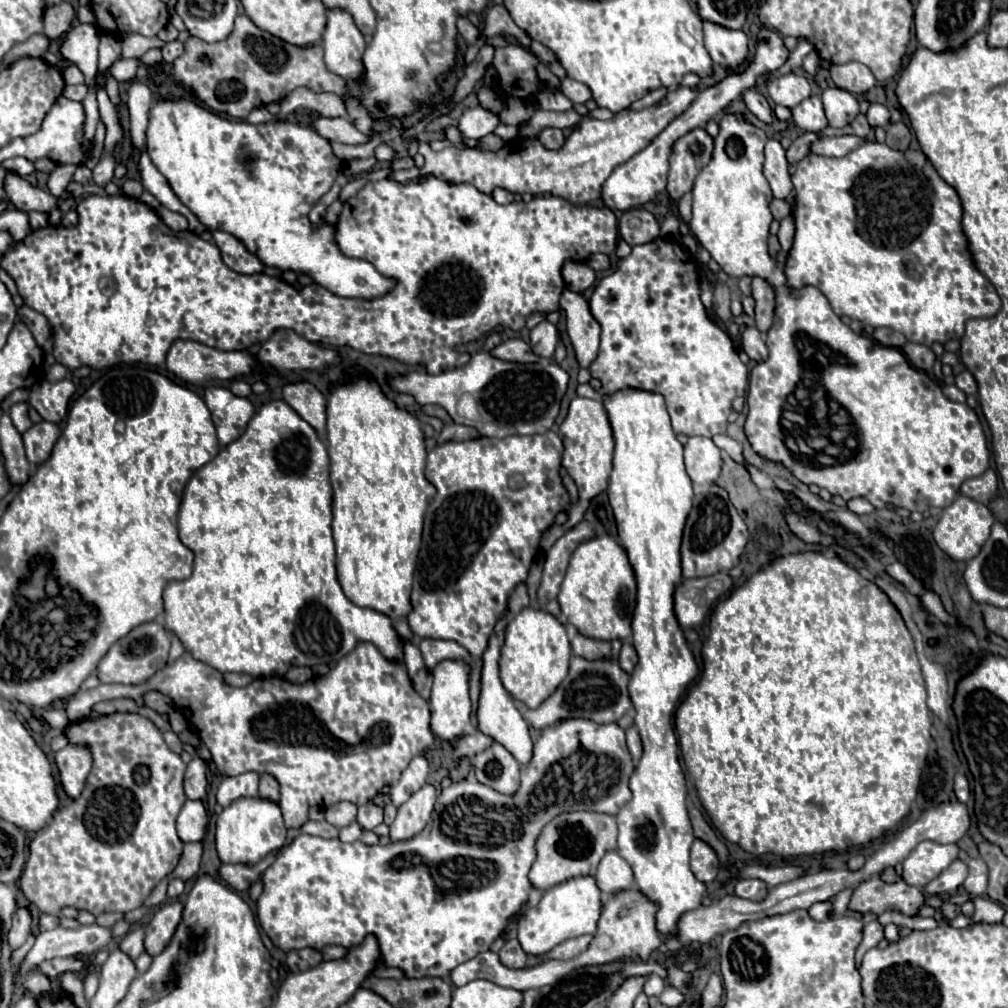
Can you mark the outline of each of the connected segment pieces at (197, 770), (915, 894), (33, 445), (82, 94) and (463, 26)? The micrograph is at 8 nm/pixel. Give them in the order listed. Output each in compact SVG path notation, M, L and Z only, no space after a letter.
M194 758L184 774L184 794L188 800L204 800L206 786L208 786L206 762L202 758Z
M872 876L868 882L860 882L848 902L848 908L860 914L882 914L884 910L898 910L906 916L914 916L922 906L924 896L918 888L908 886L904 880L886 884L878 876Z
M52 422L34 424L30 430L26 430L22 434L26 458L32 464L42 464L44 460L48 460L48 456L52 452L52 446L56 444L58 436L60 436L60 430L58 430L56 424L52 424Z
M86 82L76 84L76 86L66 86L66 88L64 88L64 96L70 98L70 100L82 102L82 100L88 96L88 86L86 86Z
M460 16L458 22L456 22L456 26L458 26L458 32L462 34L462 38L464 38L468 44L474 44L474 42L478 40L478 28L476 28L466 16Z

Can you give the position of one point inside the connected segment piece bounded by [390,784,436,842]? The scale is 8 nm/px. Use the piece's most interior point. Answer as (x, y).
(412, 817)

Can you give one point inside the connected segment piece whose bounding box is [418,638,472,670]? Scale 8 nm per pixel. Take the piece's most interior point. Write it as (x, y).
(434, 651)

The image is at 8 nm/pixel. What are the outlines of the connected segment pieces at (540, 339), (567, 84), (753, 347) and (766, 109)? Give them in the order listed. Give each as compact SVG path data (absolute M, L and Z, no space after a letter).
M542 320L538 326L530 330L530 348L538 358L552 358L554 348L558 344L556 326L548 320Z
M564 78L562 80L562 92L572 100L572 102L588 102L592 98L592 92L588 90L586 84L582 82L576 82L576 80L570 80L570 78Z
M746 328L744 330L742 348L754 362L762 362L764 358L768 358L768 348L764 344L764 338L756 328Z
M748 90L748 94L742 94L742 100L744 100L746 108L748 108L756 118L760 118L762 122L772 122L772 120L774 120L772 110L770 110L770 106L768 106L768 102L766 102L766 98L764 98L762 94L756 94L756 92Z

